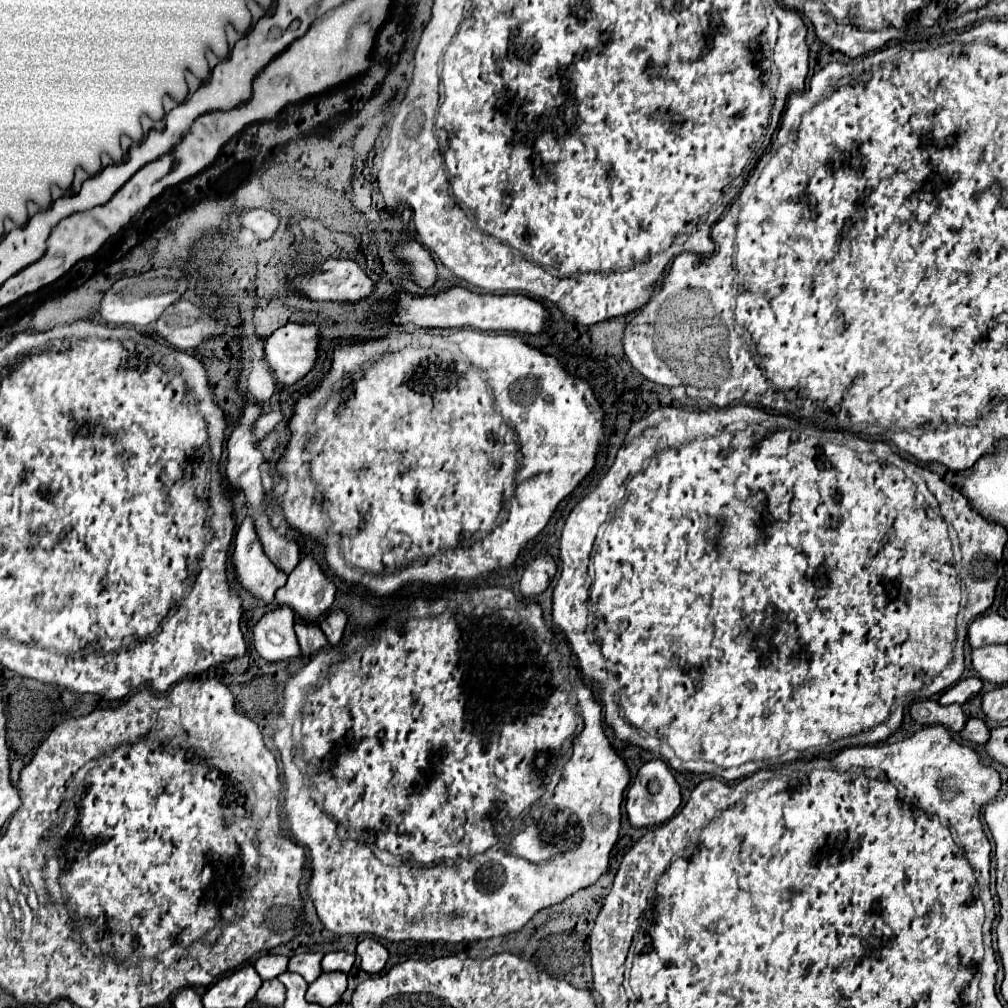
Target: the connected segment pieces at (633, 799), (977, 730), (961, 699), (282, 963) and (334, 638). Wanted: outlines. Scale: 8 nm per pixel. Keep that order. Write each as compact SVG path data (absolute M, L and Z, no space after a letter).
M654 759L654 761L648 761L638 771L634 783L630 785L628 795L626 795L626 813L628 813L630 823L640 829L640 827L660 825L660 823L668 821L676 813L676 809L680 807L680 803L682 803L680 785L674 779L668 763L662 761L662 759Z
M968 719L964 729L958 735L960 735L960 739L972 741L976 745L984 745L988 741L990 731L988 731L988 727L986 727L986 723L982 719Z
M968 677L968 679L962 679L958 681L954 687L946 689L940 697L938 697L938 703L940 705L952 705L952 703L966 703L970 697L978 695L982 689L982 681L978 677Z
M262 955L254 963L254 967L264 981L276 979L280 973L284 973L288 969L288 957L284 957L284 955Z
M334 609L334 611L328 611L324 615L324 619L318 621L320 629L324 631L324 635L328 637L328 643L330 645L338 645L340 639L342 639L342 633L344 633L344 627L346 627L346 613L342 609Z

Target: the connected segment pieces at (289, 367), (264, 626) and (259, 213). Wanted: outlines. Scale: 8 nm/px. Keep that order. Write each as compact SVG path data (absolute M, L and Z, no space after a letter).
M288 323L266 339L264 359L280 383L284 383L282 373L292 373L286 375L286 385L294 385L312 371L318 359L320 339L322 331L314 323Z
M280 605L260 617L254 625L254 649L266 661L284 661L300 655L294 633L294 611Z
M254 209L254 211L244 211L240 215L240 221L246 229L252 229L260 239L270 239L274 235L274 231L280 225L278 215L274 215L272 211L266 209Z

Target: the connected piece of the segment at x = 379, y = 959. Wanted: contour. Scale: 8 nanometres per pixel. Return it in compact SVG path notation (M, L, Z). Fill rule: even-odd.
M372 937L362 939L358 943L358 951L356 953L360 955L360 961L362 961L360 967L366 973L370 973L370 975L380 973L384 969L386 961L388 961L388 951L376 939L372 939Z

